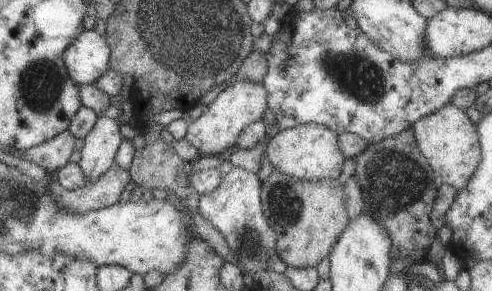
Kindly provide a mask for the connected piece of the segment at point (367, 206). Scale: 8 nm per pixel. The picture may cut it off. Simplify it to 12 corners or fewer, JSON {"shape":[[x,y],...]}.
{"shape":[[411,127],[358,153],[362,213],[390,255],[425,260],[433,171]]}

